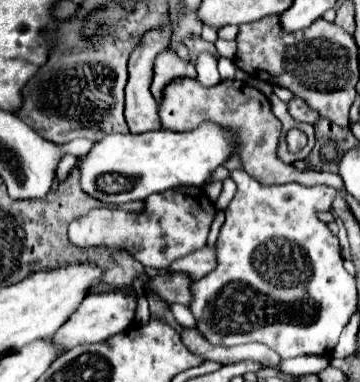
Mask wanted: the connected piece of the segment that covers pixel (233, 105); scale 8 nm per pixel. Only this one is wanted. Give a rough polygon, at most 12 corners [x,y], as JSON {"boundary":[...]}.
{"boundary":[[173,80],[163,128],[215,122],[235,132],[237,156],[259,184],[327,184],[339,174],[299,172],[277,158],[281,122],[257,88]]}

